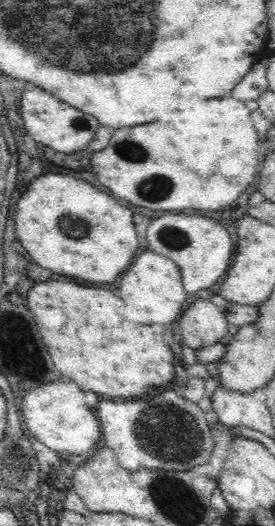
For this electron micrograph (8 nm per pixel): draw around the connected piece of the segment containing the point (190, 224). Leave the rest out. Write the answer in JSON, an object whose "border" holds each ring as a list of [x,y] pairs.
{"border":[[[164,215],[164,217],[158,217],[154,219],[150,225],[148,225],[148,231],[146,231],[146,239],[148,241],[148,249],[154,253],[163,255],[173,259],[180,268],[182,282],[185,291],[188,293],[208,294],[210,287],[214,285],[221,277],[225,278],[228,268],[231,265],[232,260],[232,247],[234,242],[230,238],[230,233],[216,221],[212,219],[206,219],[206,217],[200,217],[200,215]]]}

